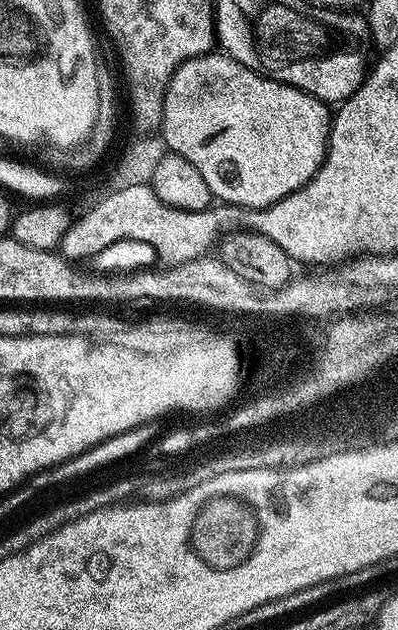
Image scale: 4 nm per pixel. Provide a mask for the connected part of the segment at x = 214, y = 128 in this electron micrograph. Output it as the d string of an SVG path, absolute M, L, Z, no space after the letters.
M211 51L203 57L193 57L192 60L178 66L178 70L172 75L170 86L166 88L166 98L162 104L162 128L160 137L166 140L165 148L171 153L180 155L196 167L204 183L210 188L211 194L230 205L239 205L239 210L249 211L251 209L269 209L280 199L284 199L290 193L295 193L302 186L314 178L314 172L322 166L322 160L326 157L326 146L330 138L330 123L332 120L332 109L327 102L316 99L304 91L300 91L291 85L285 85L274 81L270 77L258 72L256 69L244 67L235 57L227 57L225 52Z

